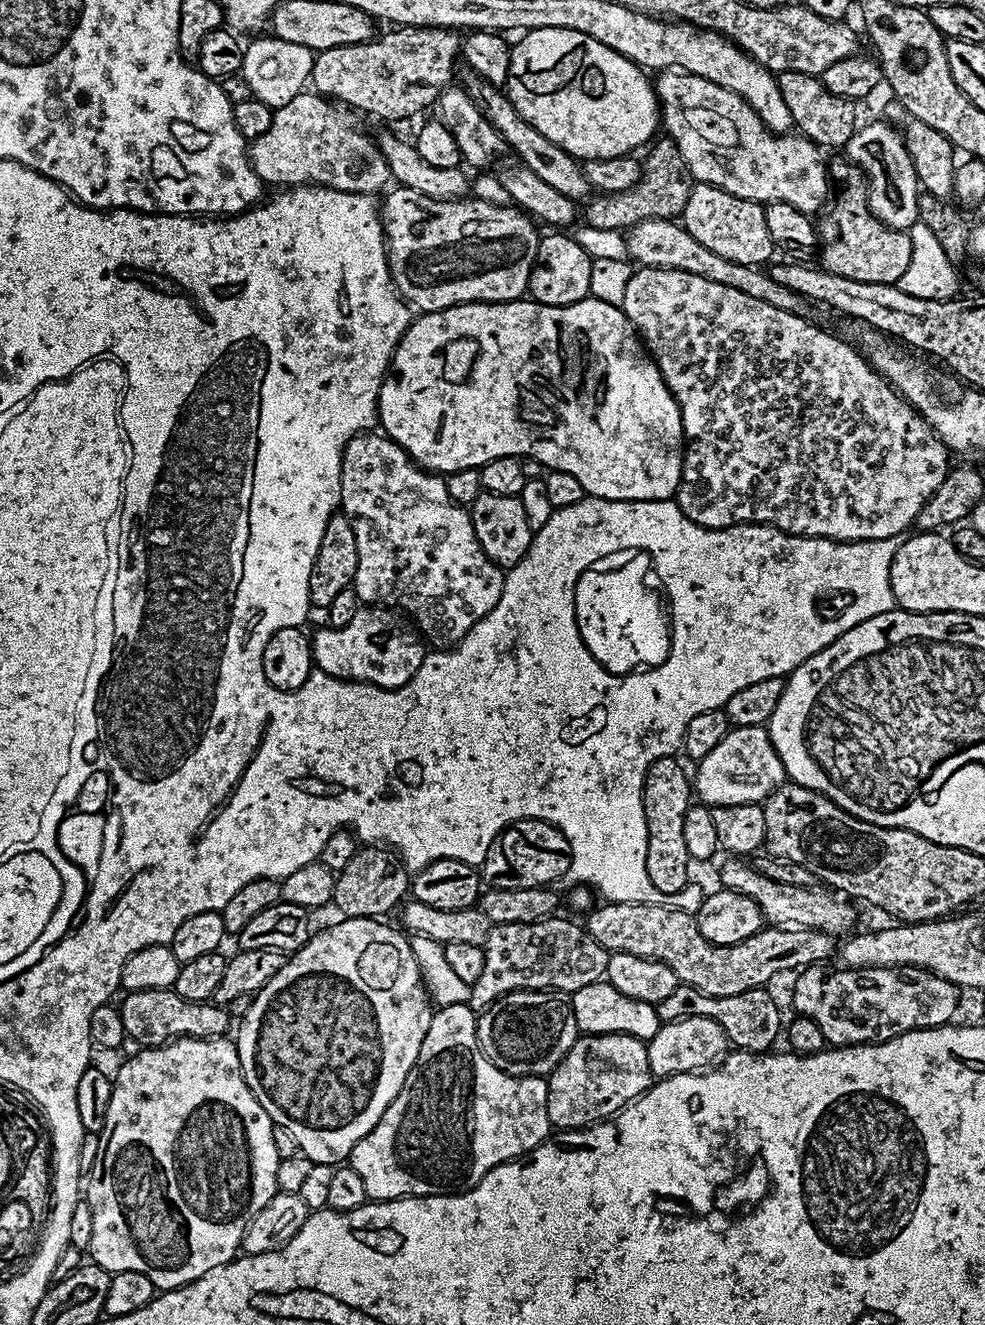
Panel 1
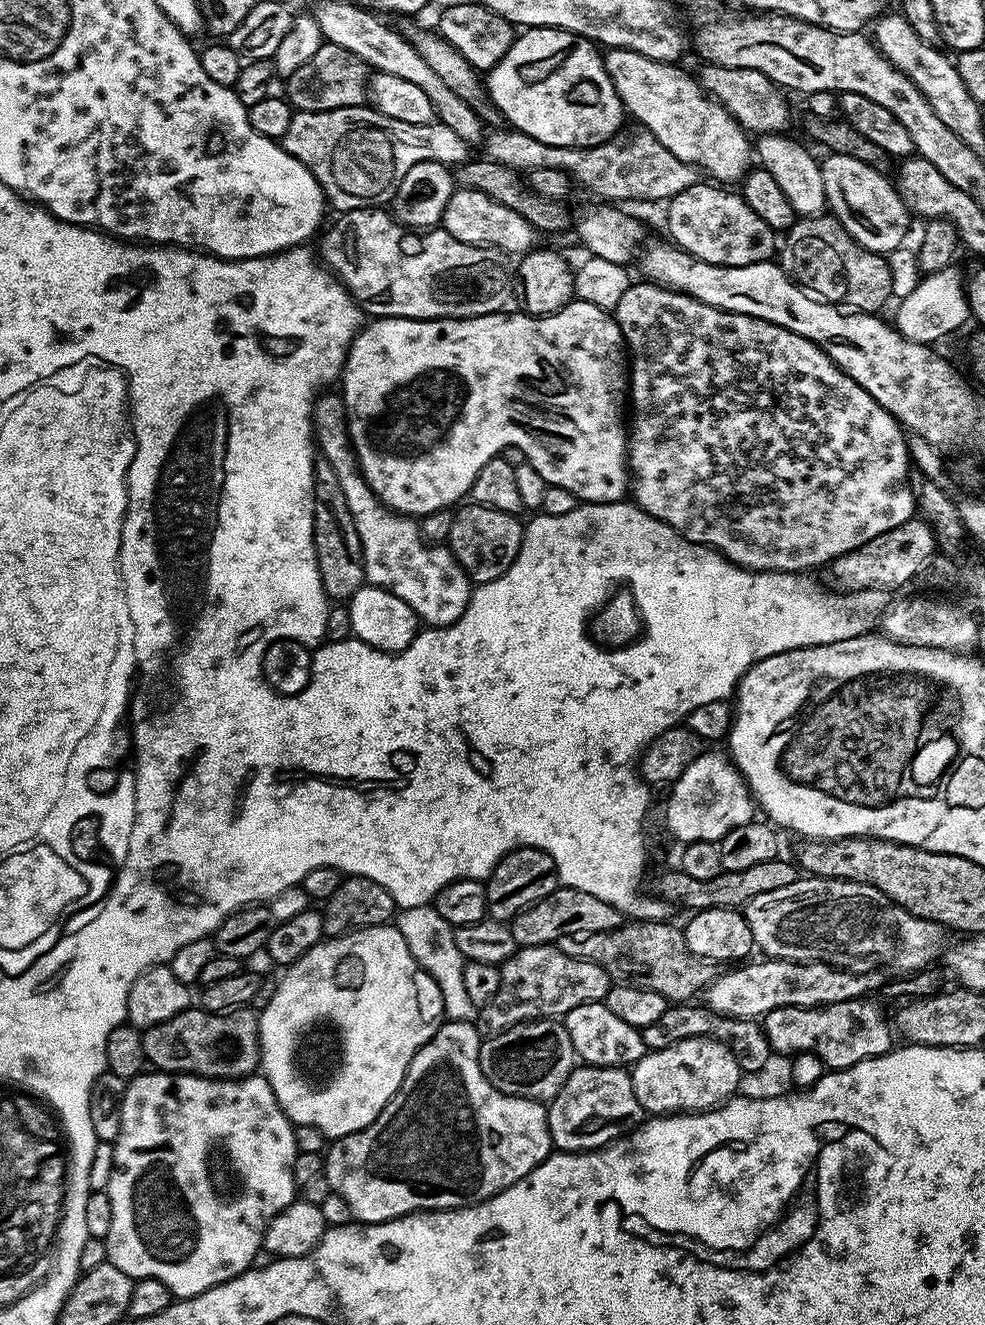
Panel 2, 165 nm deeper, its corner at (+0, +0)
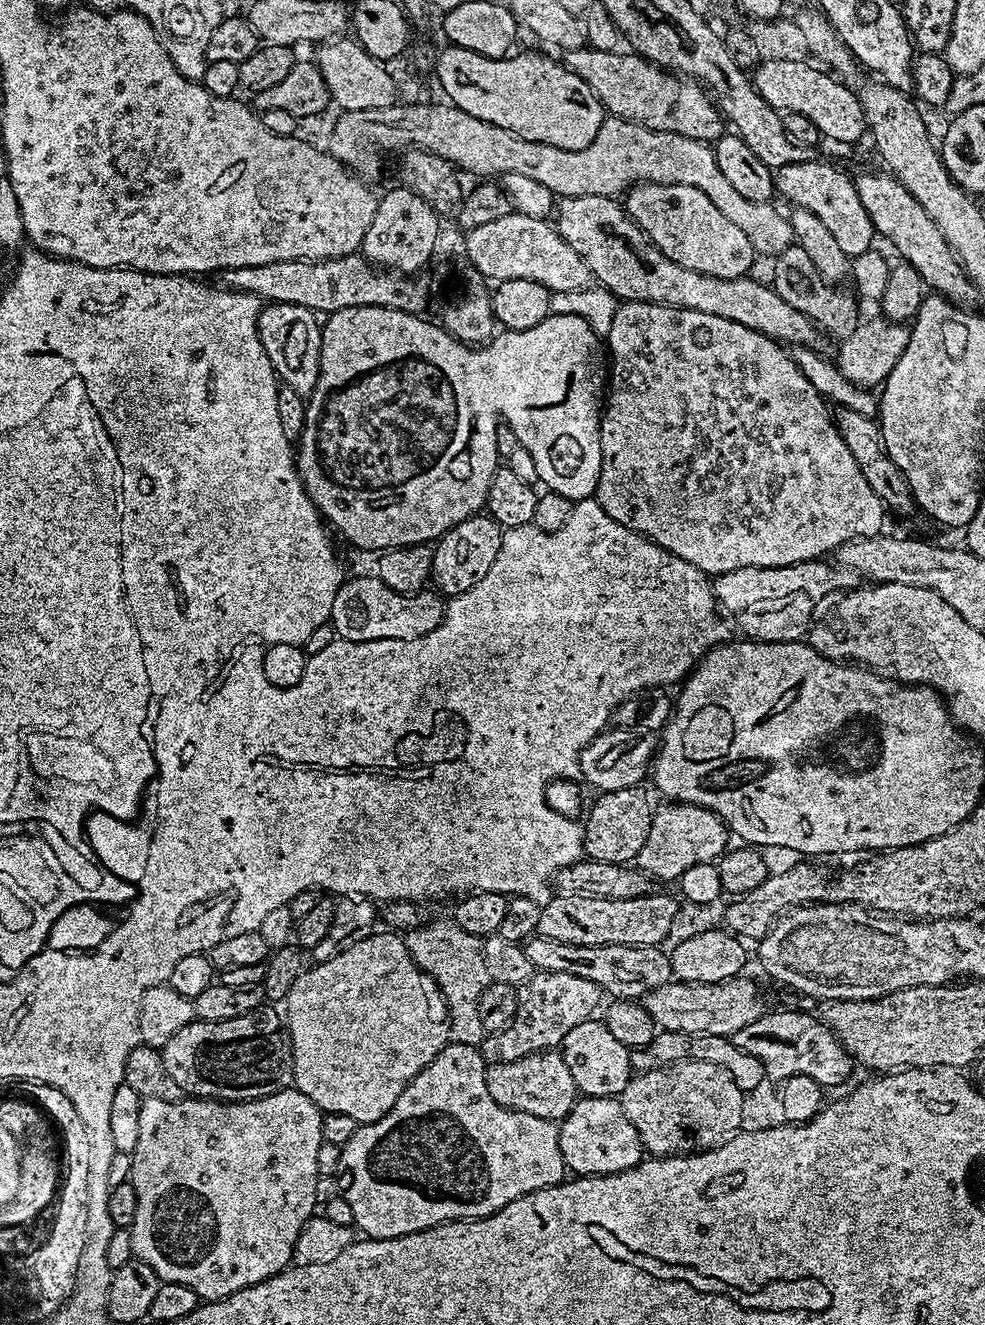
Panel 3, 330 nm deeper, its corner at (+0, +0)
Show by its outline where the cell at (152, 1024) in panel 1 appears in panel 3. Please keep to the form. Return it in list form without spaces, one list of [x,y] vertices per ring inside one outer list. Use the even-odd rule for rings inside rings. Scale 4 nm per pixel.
[[[261,1006],[250,1010],[250,1014],[242,1014],[242,1018],[230,1018],[230,1022],[206,1022],[197,1019],[190,1021],[160,1049],[165,1077],[171,1083],[173,1080],[184,1091],[181,1093],[185,1097],[201,1100],[257,1100],[293,1087],[290,1041],[281,1013],[279,1016],[275,1010],[277,1009],[272,1006]]]

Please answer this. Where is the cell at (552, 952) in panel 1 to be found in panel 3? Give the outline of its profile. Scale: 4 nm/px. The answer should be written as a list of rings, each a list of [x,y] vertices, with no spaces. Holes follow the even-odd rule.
[[[533,971],[530,982],[517,988],[518,1010],[516,1017],[501,1032],[489,1032],[478,1046],[485,1065],[503,1060],[526,1058],[526,1054],[556,1050],[563,1045],[566,1034],[582,1022],[593,1019],[601,1007],[600,987],[590,978],[578,978],[578,974]]]

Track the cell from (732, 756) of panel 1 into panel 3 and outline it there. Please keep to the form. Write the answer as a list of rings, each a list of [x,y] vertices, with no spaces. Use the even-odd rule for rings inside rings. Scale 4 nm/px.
[[[668,802],[658,808],[650,838],[638,860],[649,876],[675,881],[690,866],[707,864],[723,856],[730,844],[728,836],[730,829],[717,812],[698,804]]]

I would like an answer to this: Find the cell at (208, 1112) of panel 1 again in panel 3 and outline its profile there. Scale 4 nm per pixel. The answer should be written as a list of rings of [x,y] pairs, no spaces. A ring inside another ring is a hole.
[[[293,1086],[257,1100],[201,1100],[199,1098],[179,1098],[163,1100],[157,1094],[141,1099],[138,1114],[138,1146],[130,1153],[132,1171],[130,1183],[137,1195],[138,1208],[134,1210],[134,1222],[131,1226],[132,1255],[135,1259],[146,1262],[158,1273],[161,1281],[169,1280],[193,1288],[201,1301],[221,1300],[223,1296],[234,1294],[243,1288],[254,1286],[266,1278],[276,1276],[293,1263],[294,1242],[302,1226],[317,1211],[314,1182],[318,1182],[318,1146],[324,1143],[322,1134],[323,1115],[321,1109],[306,1094]]]

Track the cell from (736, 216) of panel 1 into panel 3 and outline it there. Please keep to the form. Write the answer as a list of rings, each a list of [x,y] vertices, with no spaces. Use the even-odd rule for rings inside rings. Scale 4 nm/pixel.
[[[638,184],[627,193],[626,211],[632,221],[656,243],[658,250],[674,262],[703,276],[723,280],[747,277],[752,259],[758,256],[750,238],[694,186],[677,184]]]

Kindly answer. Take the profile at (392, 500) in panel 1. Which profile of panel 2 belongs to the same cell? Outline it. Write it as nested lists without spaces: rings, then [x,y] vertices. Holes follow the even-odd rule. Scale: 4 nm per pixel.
[[[328,390],[317,396],[312,409],[312,426],[315,447],[319,455],[334,466],[342,494],[346,494],[346,506],[350,506],[354,526],[362,542],[365,581],[402,598],[402,602],[406,602],[406,606],[410,606],[425,625],[444,628],[462,618],[472,597],[472,581],[456,561],[451,548],[427,543],[413,517],[399,515],[372,493],[360,475],[356,451],[348,438],[348,416],[344,413],[343,395],[336,393],[335,396],[332,390]]]

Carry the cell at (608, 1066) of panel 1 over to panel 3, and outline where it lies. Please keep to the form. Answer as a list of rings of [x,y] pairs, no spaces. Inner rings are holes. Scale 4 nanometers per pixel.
[[[581,1095],[558,1127],[565,1169],[576,1176],[612,1176],[630,1170],[645,1159],[644,1143],[640,1141],[638,1130],[634,1130],[634,1122],[626,1118],[626,1110],[622,1110],[615,1096]]]

